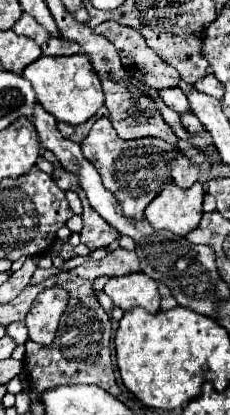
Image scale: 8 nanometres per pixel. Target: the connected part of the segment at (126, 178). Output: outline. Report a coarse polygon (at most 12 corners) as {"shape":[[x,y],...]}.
{"shape":[[107,117],[83,155],[141,219],[169,183],[189,189],[199,167],[157,137],[123,141]]}

